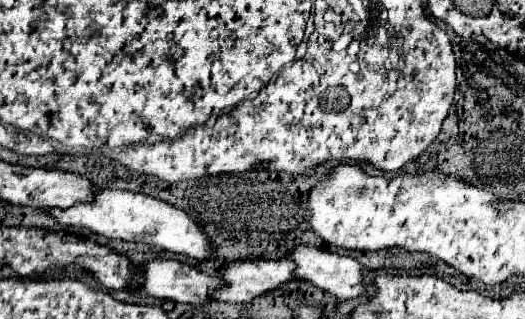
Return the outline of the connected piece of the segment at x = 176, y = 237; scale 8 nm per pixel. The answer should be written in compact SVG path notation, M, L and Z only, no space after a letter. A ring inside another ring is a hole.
M104 189L94 193L94 203L76 203L74 207L68 207L66 211L58 211L58 207L46 209L46 215L56 219L60 225L84 227L106 239L122 239L130 243L156 245L158 249L164 249L170 253L182 253L198 261L208 259L212 255L212 247L206 235L200 233L196 223L184 211L160 199L140 195L140 193Z

